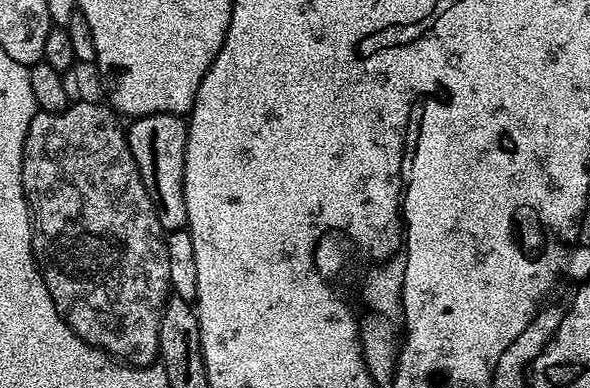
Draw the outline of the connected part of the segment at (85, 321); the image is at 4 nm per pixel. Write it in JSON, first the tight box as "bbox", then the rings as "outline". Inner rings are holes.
{"bbox":[21,101,171,365],"outline":[[[78,101],[71,103],[61,113],[42,113],[38,111],[31,119],[31,127],[27,127],[27,139],[23,143],[23,163],[21,164],[21,178],[23,179],[23,187],[25,188],[25,200],[29,202],[29,216],[33,219],[33,256],[37,258],[37,264],[41,270],[41,278],[49,277],[47,287],[51,291],[51,299],[55,303],[55,307],[59,311],[59,315],[67,322],[67,324],[80,335],[89,345],[94,345],[96,349],[102,349],[104,353],[109,354],[110,357],[126,364],[126,365],[152,365],[158,360],[158,349],[160,347],[160,317],[161,310],[165,306],[165,302],[171,296],[168,277],[168,249],[166,243],[166,230],[161,228],[159,219],[157,218],[157,209],[153,205],[151,195],[147,195],[147,187],[143,187],[143,179],[139,175],[139,167],[135,163],[135,159],[131,155],[131,147],[129,146],[129,139],[123,125],[120,125],[118,114],[114,112],[108,104],[98,103],[95,101]],[[57,221],[81,221],[81,225],[57,225]],[[97,281],[101,281],[101,289],[105,289],[105,297],[109,297],[109,301],[105,301],[105,309],[101,309],[101,313],[97,313],[97,309],[81,309],[81,305],[85,305],[85,301],[81,301],[81,297],[85,297],[85,289],[89,289],[89,285],[97,285]]]}

